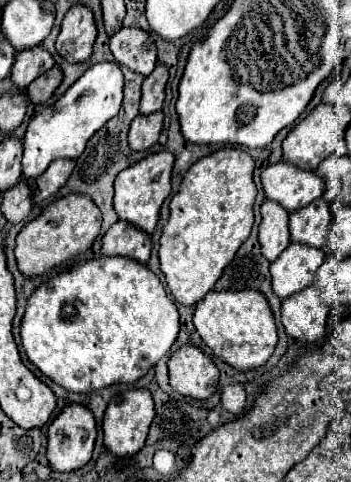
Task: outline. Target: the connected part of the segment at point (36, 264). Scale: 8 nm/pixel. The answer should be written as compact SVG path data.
M66 194L64 198L58 198L50 202L40 216L30 220L16 236L16 260L18 268L24 276L34 278L40 276L54 266L90 250L94 244L96 236L100 234L100 224L102 224L102 214L98 206L88 200L88 196L82 194Z

